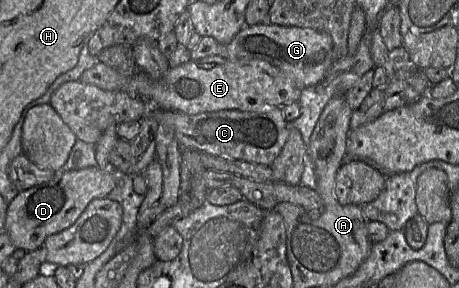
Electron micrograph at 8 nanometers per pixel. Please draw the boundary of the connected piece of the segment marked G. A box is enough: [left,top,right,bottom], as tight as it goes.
[190,21,335,91]

